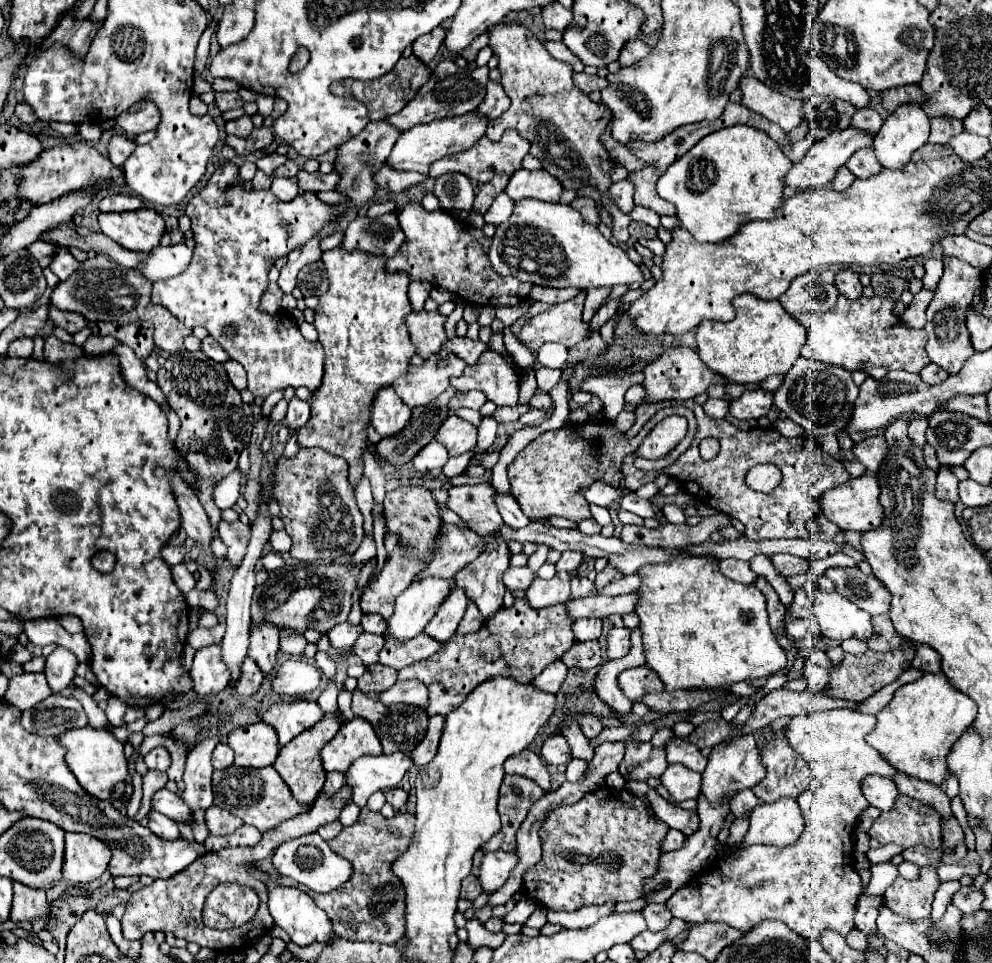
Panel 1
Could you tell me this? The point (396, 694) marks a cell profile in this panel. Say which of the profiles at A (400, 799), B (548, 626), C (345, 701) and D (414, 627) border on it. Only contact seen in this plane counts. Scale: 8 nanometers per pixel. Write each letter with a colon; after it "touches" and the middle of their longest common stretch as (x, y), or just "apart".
A: apart
B: touches (423, 683)
C: apart
D: apart

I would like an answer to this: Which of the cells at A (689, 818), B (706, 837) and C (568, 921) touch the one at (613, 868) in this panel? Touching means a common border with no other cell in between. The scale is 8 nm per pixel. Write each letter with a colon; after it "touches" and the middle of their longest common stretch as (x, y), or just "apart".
A: touches (663, 822)
B: touches (649, 875)
C: touches (580, 907)

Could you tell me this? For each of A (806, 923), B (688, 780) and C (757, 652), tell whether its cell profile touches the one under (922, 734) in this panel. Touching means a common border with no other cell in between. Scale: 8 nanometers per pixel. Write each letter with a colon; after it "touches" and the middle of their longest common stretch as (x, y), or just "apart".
A: touches (876, 749)
B: apart
C: apart

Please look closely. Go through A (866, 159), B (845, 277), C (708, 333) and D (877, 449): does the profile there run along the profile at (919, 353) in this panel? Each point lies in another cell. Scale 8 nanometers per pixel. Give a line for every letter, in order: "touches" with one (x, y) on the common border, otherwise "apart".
A: apart
B: touches (849, 298)
C: touches (805, 331)
D: apart

